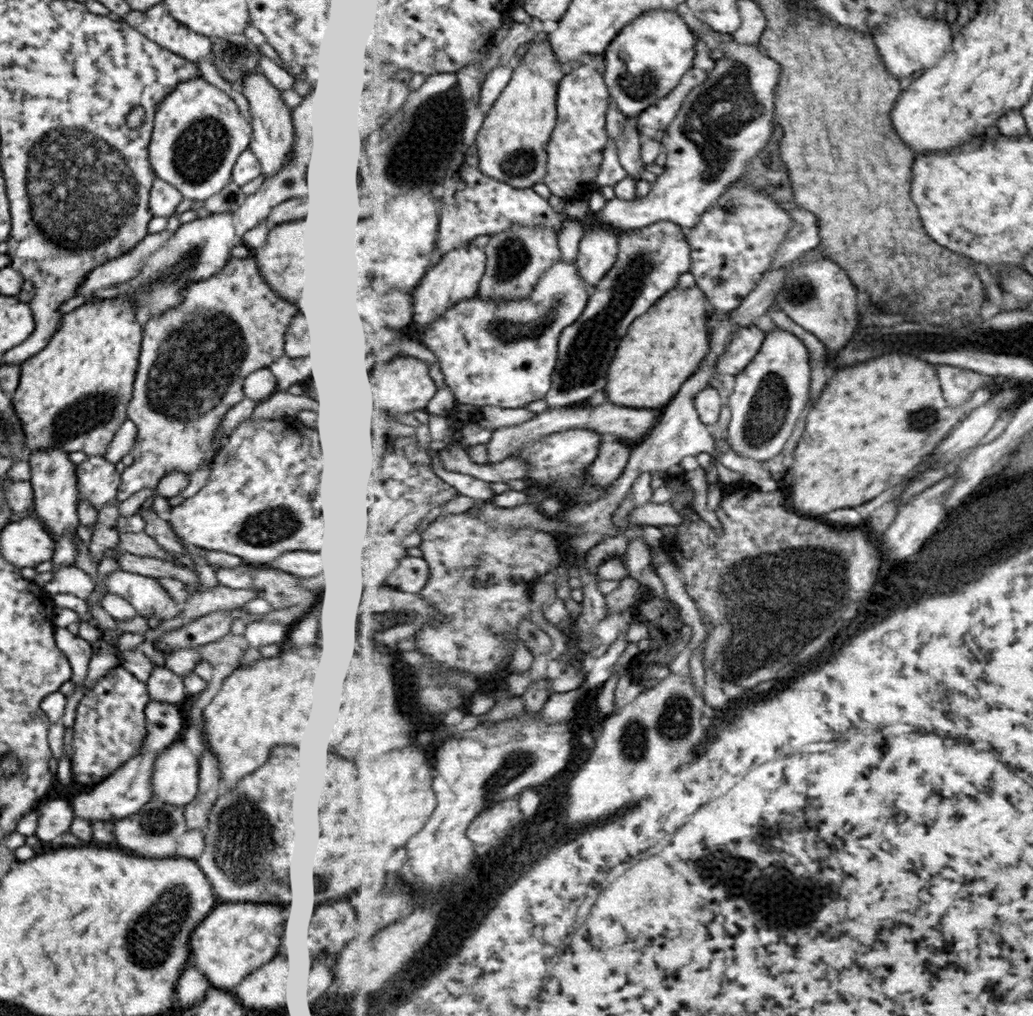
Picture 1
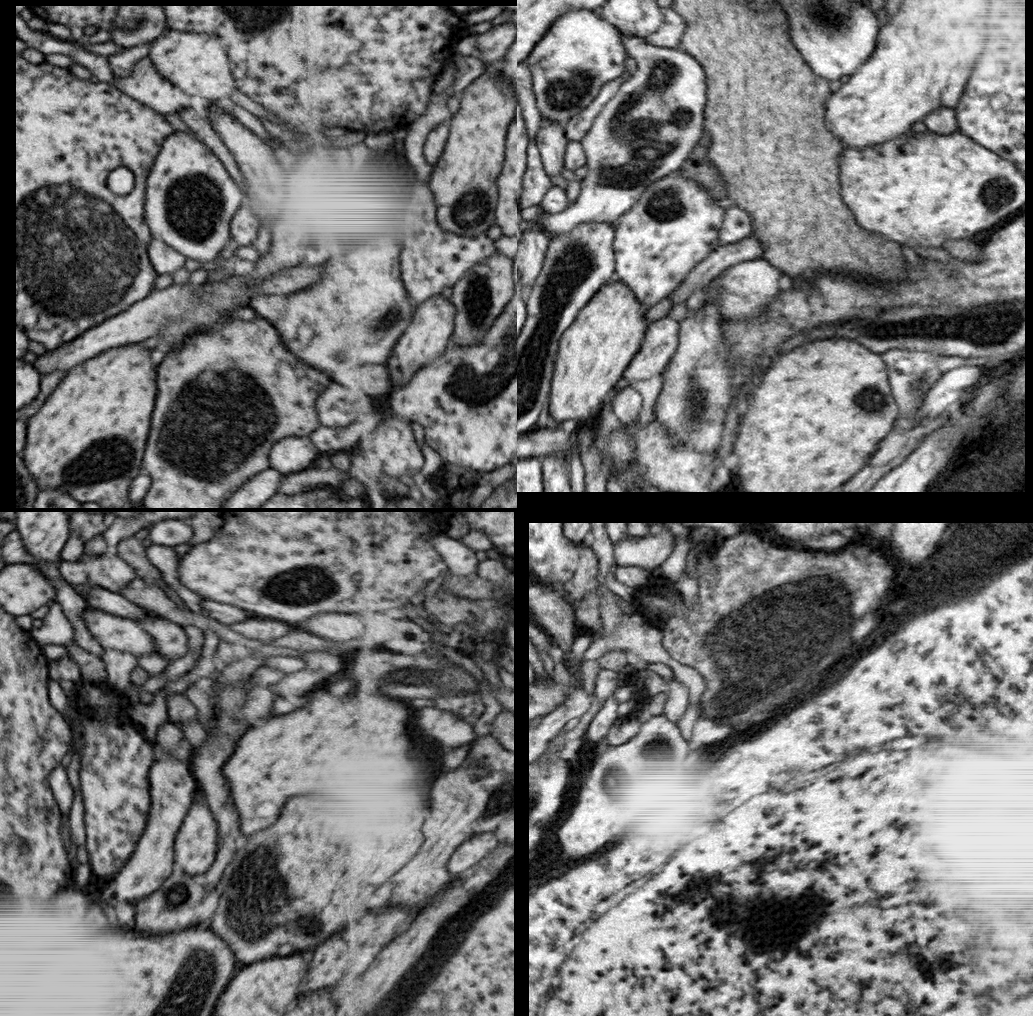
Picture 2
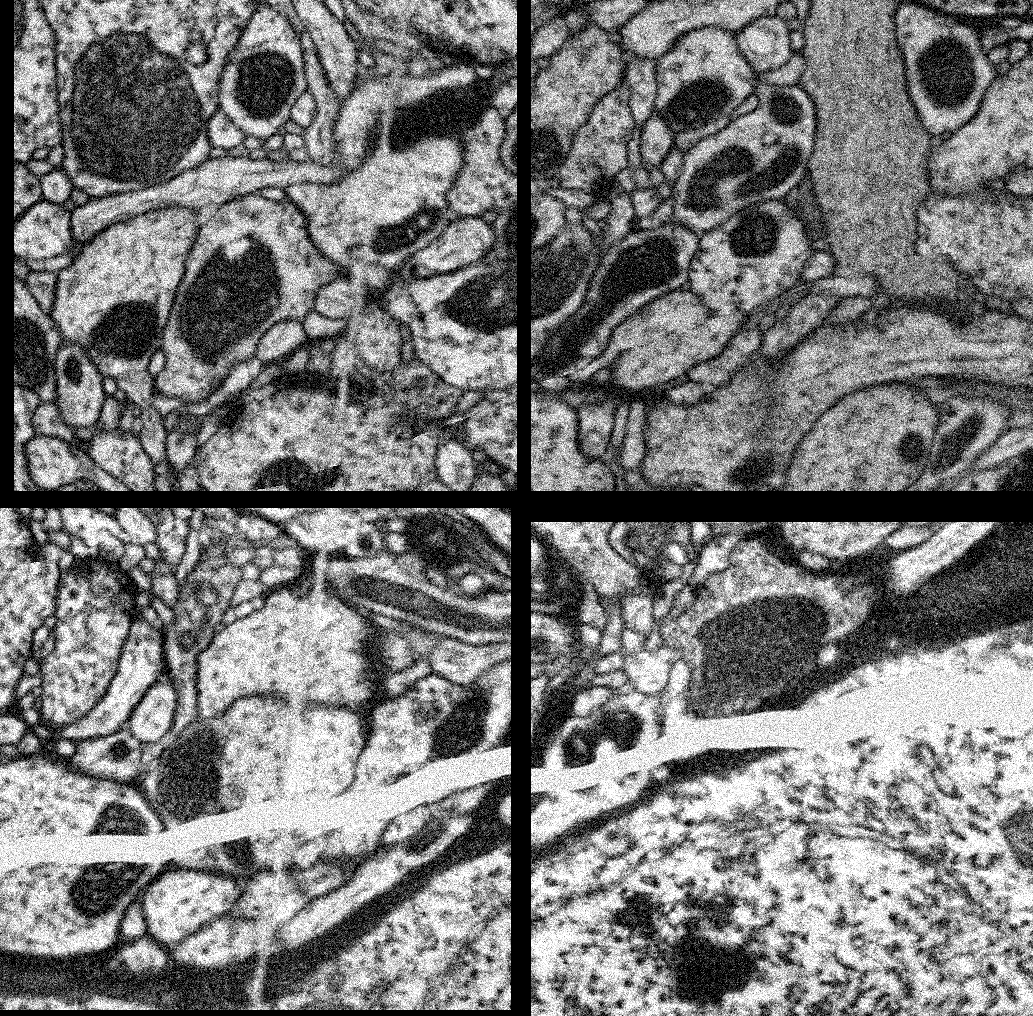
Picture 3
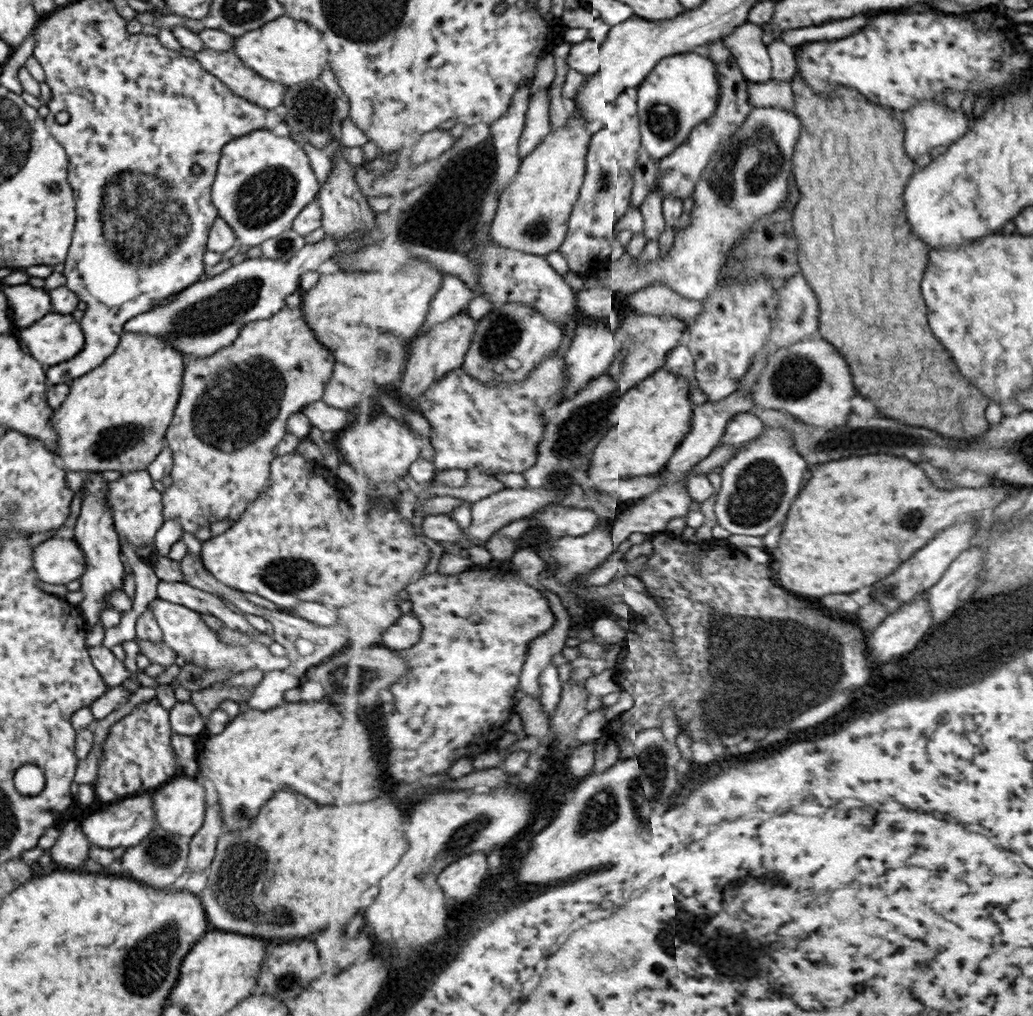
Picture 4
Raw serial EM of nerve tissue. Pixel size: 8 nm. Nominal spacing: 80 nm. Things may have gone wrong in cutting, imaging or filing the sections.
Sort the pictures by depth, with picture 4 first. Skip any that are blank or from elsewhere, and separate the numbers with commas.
4, 1, 2, 3

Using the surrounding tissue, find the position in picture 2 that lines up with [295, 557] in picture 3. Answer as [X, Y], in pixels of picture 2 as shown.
[333, 654]

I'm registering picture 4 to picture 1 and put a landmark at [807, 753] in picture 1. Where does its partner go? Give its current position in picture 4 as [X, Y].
[788, 815]

